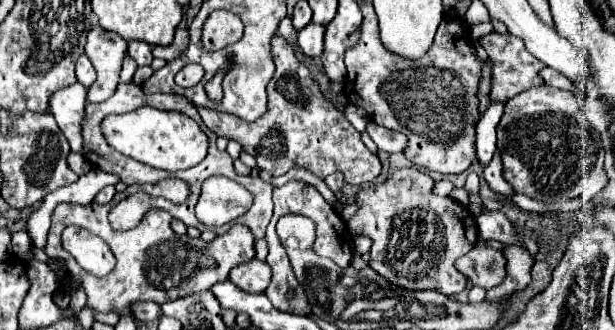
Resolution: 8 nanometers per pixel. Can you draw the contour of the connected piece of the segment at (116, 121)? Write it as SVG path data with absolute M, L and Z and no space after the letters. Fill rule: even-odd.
M143 106L127 115L113 115L113 121L103 121L103 135L111 147L121 151L127 157L133 157L141 163L147 163L165 171L189 169L201 163L207 155L207 135L199 131L199 125L181 113L161 111L161 109ZM153 121L153 123L151 123Z

